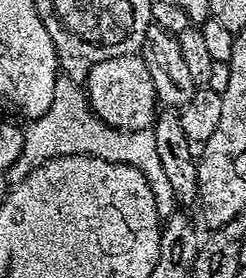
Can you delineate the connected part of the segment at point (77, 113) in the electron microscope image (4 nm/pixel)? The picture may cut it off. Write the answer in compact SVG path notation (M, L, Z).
M63 74L57 75L56 81L60 83L60 88L54 86L54 92L60 92L60 151L58 151L58 156L97 156L103 160L129 164L142 170L142 174L154 190L156 205L161 217L171 216L174 211L172 187L170 182L166 182L166 173L162 171L162 162L158 158L152 131L127 132L102 122L102 118L93 114L85 89L77 81L70 80Z

